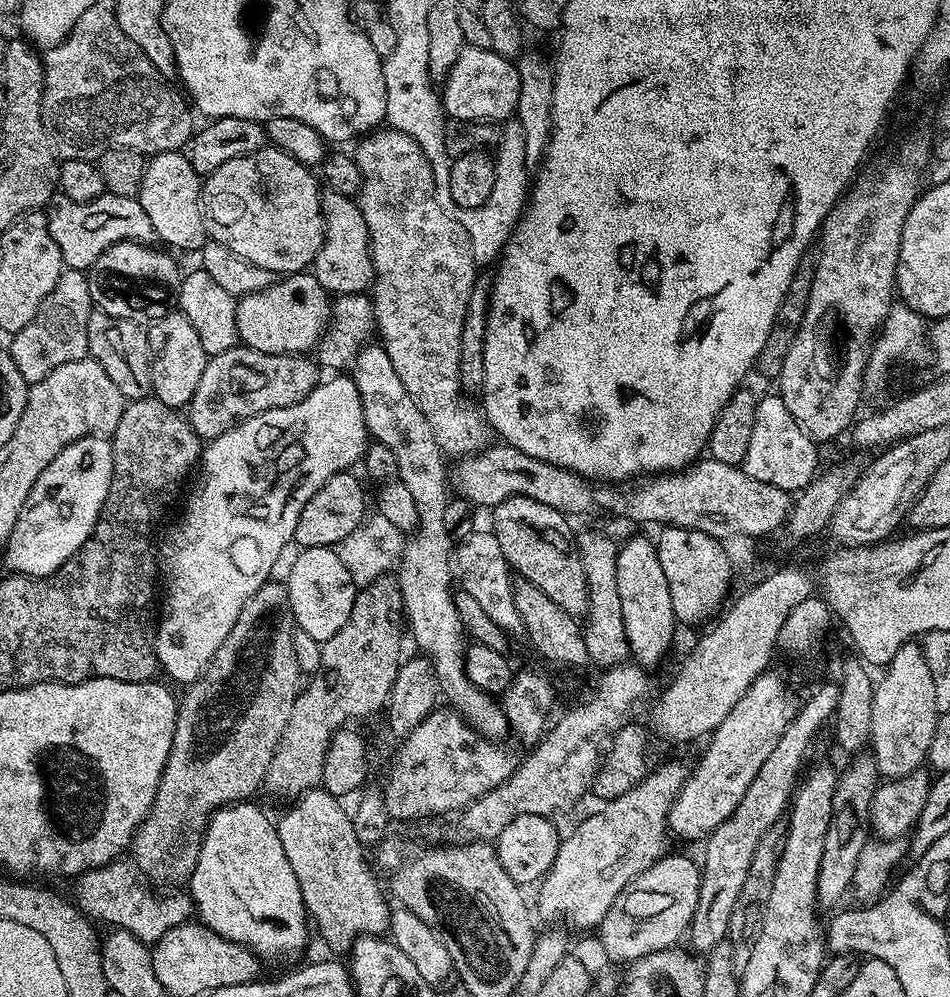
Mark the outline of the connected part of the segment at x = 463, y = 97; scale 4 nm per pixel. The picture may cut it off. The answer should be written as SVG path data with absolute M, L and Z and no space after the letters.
M465 47L458 54L458 62L442 81L444 111L453 120L486 120L500 122L515 113L520 93L520 79L515 63L500 56L491 48Z

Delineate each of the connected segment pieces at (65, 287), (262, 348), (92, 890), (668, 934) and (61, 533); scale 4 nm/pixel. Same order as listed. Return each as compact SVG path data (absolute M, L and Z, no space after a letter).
M65 268L58 282L54 282L54 290L42 298L38 314L34 314L22 330L11 333L12 344L7 345L14 366L18 366L18 374L22 374L27 384L42 382L50 370L58 370L58 366L66 366L66 362L78 362L89 355L87 327L93 311L87 275L79 268Z
M311 271L289 272L266 290L239 297L236 302L239 343L262 354L308 354L319 345L320 337L328 327L332 315L332 300L329 292L318 282Z
M124 858L111 860L109 864L104 864L100 868L83 872L75 877L74 884L74 904L80 912L93 921L101 920L104 924L112 924L108 926L113 929L134 934L143 944L149 946L156 944L158 938L166 934L166 930L174 930L174 926L187 924L194 916L192 897L187 891L176 890L173 891L176 892L173 896L163 896L160 893L163 891L153 890L145 883L135 863Z
M665 854L624 887L602 918L598 937L609 961L631 962L651 952L679 945L698 906L701 869L688 856Z
M83 436L67 444L42 470L30 490L18 522L4 548L4 564L17 576L43 578L54 574L84 545L100 517L106 494L110 490L114 458L111 439Z

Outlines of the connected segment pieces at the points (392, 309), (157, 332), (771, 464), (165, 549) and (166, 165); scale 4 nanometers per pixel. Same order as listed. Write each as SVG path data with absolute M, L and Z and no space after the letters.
M385 127L383 130L373 130L367 133L356 146L357 148L354 149L356 165L362 174L362 186L358 193L358 203L362 210L362 218L366 218L366 230L368 231L368 241L372 251L373 278L370 299L372 301L372 309L376 315L376 328L378 329L378 336L381 336L379 339L382 341L382 347L386 350L386 354L390 354L390 362L394 362L394 370L398 370L398 378L402 378L402 384L406 386L410 398L414 398L418 410L422 410L422 414L426 414L426 422L430 422L430 430L434 430L434 442L438 442L440 451L444 453L445 457L463 458L477 452L483 452L490 444L490 439L488 440L488 436L490 437L490 425L485 413L481 409L479 412L468 401L471 399L465 395L460 387L462 322L466 322L470 294L474 290L478 279L478 273L476 273L478 272L478 266L474 262L474 254L470 250L470 238L466 234L466 230L452 214L442 210L442 206L438 206L436 201L436 183L432 177L432 171L422 154L422 150L418 146L418 142L414 142L414 138L402 134L397 128Z
M173 310L167 316L152 321L146 329L152 359L151 395L157 396L171 408L187 409L194 398L194 390L198 390L202 370L206 370L208 365L209 356L206 350L202 350L202 341L199 340L198 333L179 310Z
M779 394L761 395L754 410L754 430L750 433L750 446L742 465L744 472L758 482L778 486L790 494L799 493L811 480L816 479L821 467L816 453L817 441L804 433L804 427L786 410Z
M336 374L333 380L321 379L316 388L302 402L294 406L286 406L278 410L266 410L262 414L252 416L248 420L242 420L235 424L226 434L218 438L207 441L206 447L201 453L198 464L200 472L200 486L194 491L187 504L182 521L172 525L158 544L158 568L160 571L160 582L162 585L162 601L158 622L164 625L164 632L188 632L188 640L180 640L176 648L214 648L218 650L221 644L212 644L212 632L227 632L233 629L234 622L238 620L243 606L250 598L258 592L262 585L271 579L271 572L279 560L284 548L293 541L298 524L298 514L302 512L302 507L313 497L315 492L327 482L331 476L339 472L346 472L356 467L363 461L364 451L370 443L368 428L364 424L362 414L362 402L356 389L356 383L351 375Z
M183 151L160 152L145 163L138 199L142 210L146 210L146 218L150 218L150 226L154 226L157 241L169 244L164 245L169 249L199 253L204 241L209 239L200 203L201 191L202 178Z

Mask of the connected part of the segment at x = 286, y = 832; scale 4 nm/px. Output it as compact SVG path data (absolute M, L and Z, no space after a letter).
M317 786L299 797L275 821L278 838L282 838L282 850L286 850L286 858L290 858L290 866L294 869L294 878L298 878L298 890L302 890L304 909L308 911L311 923L320 931L329 953L348 954L352 944L361 936L383 937L388 932L388 923L392 912L384 901L384 892L376 881L370 865L364 861L365 845L358 842L358 834L354 834L354 826L349 809L344 809L339 799L330 795L322 786Z

